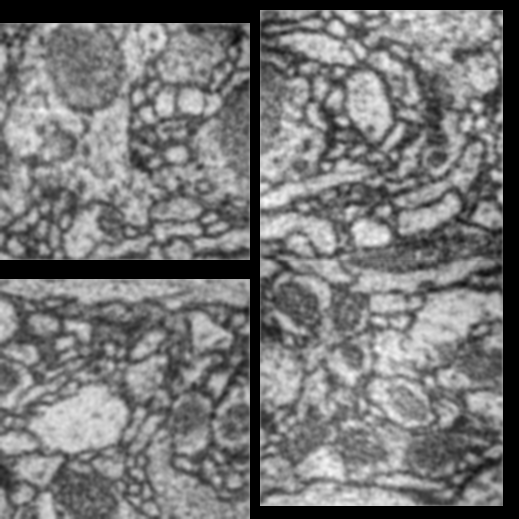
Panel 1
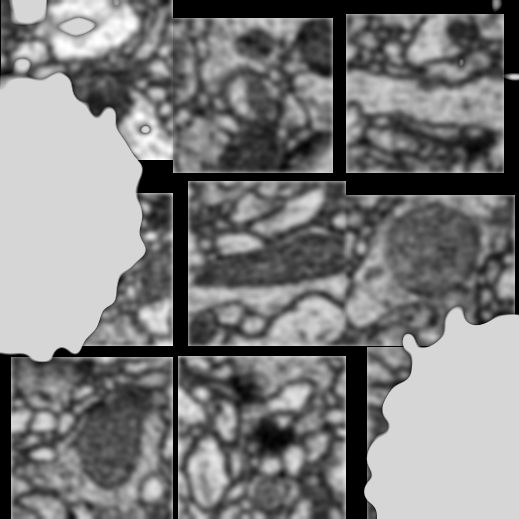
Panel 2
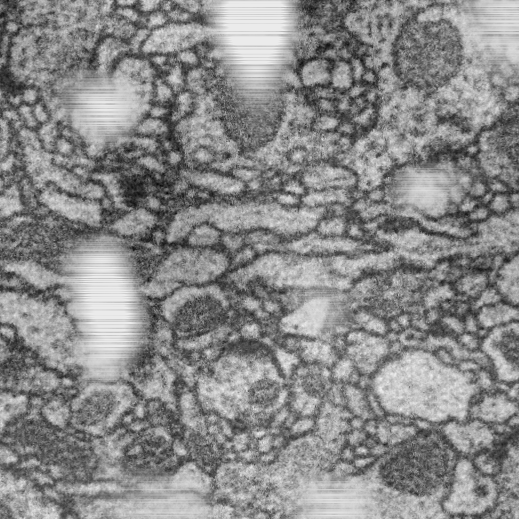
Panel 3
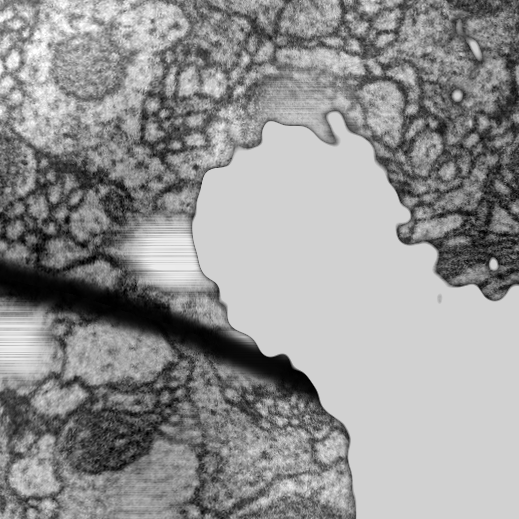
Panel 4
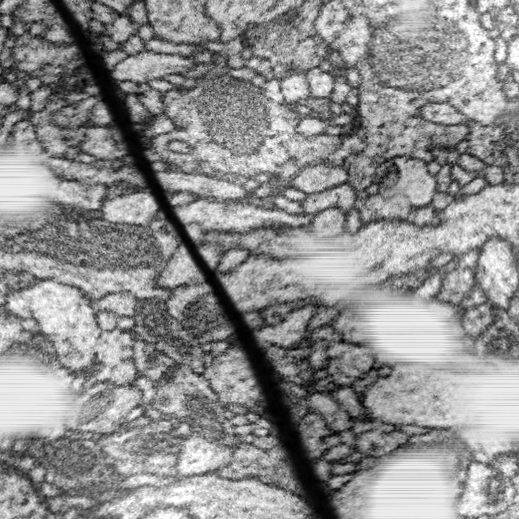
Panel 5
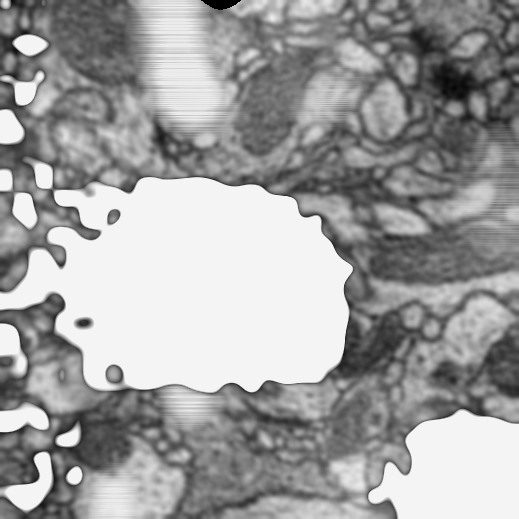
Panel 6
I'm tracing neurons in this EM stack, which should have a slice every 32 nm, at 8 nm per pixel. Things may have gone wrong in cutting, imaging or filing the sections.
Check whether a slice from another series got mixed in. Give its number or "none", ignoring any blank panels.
none

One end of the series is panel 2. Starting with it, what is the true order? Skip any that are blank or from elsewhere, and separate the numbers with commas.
2, 6, 5, 1, 3, 4

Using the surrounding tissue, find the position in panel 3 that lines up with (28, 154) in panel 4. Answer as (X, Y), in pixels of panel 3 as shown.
(486, 137)

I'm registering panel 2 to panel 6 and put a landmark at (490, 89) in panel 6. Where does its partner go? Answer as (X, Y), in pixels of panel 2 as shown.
(310, 443)

